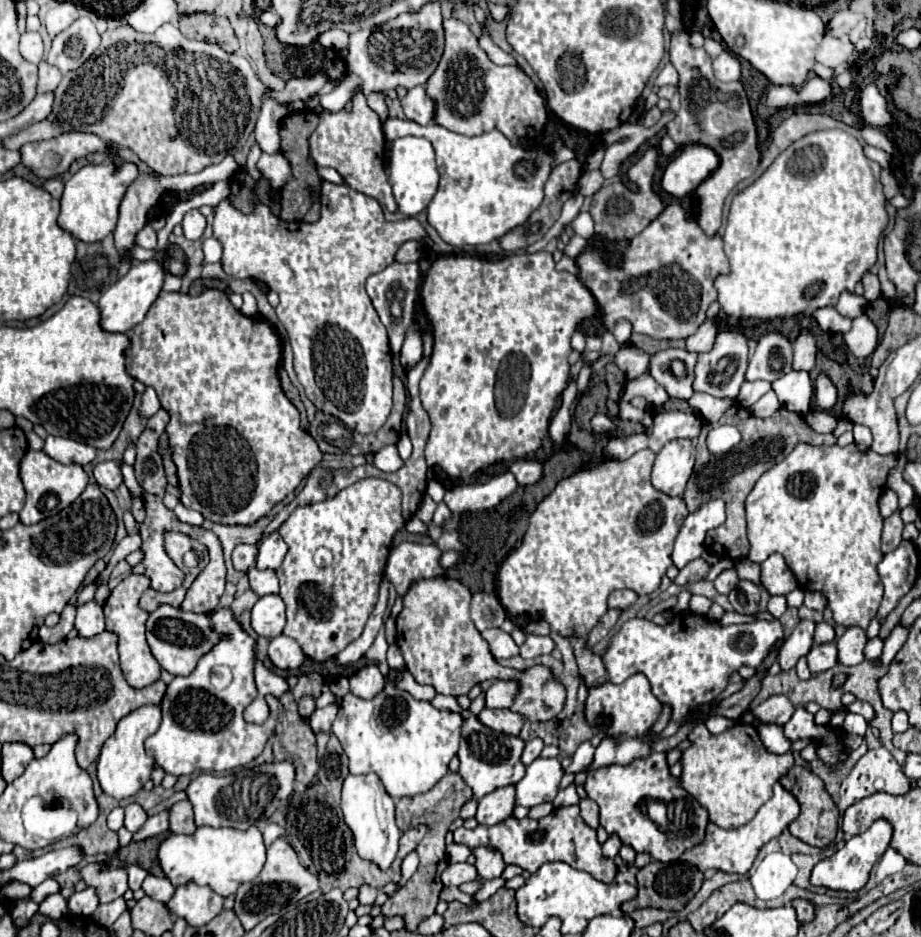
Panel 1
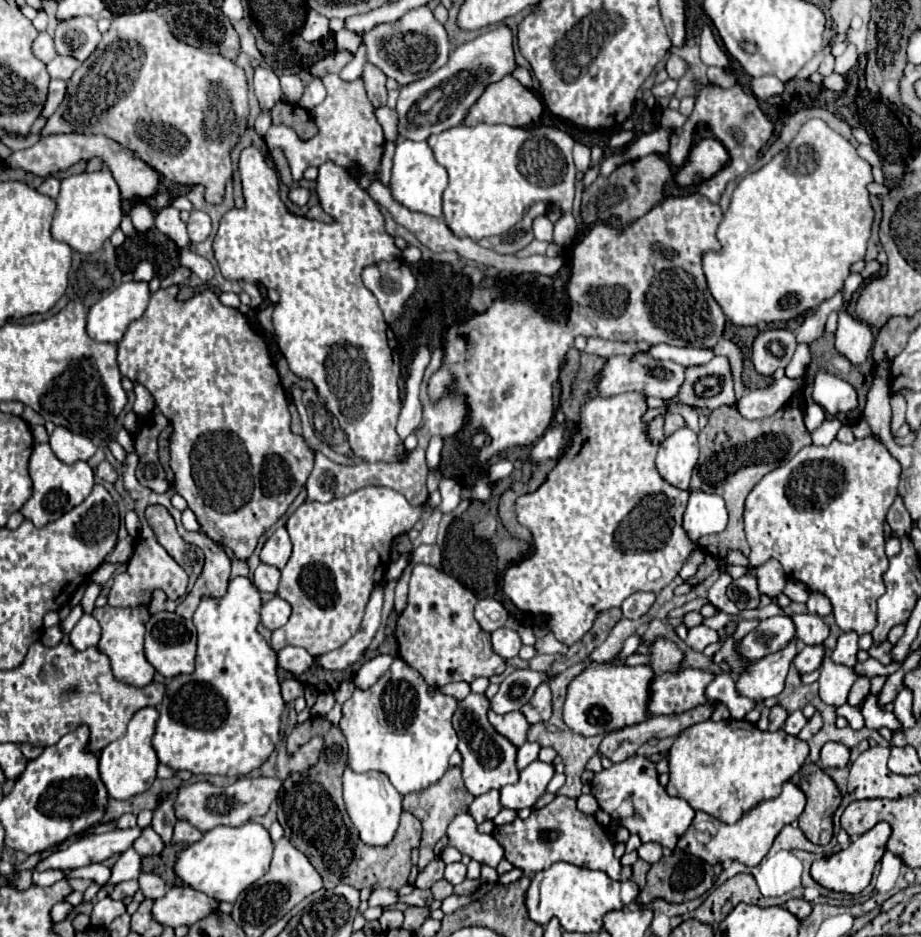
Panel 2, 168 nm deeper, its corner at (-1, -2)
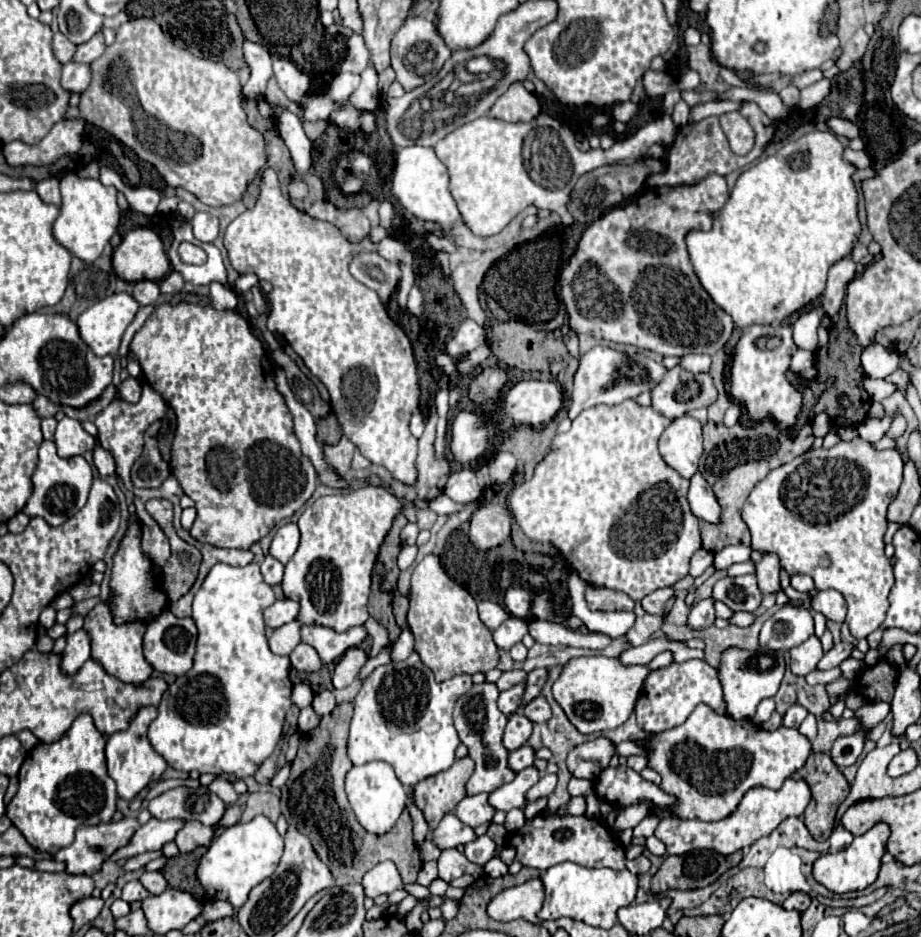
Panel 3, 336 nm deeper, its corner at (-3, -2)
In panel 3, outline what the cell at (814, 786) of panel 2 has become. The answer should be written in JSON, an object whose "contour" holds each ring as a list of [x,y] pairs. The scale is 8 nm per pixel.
{"contour":[[[813,752],[807,758],[805,766],[801,770],[797,770],[792,777],[796,780],[805,780],[809,784],[811,792],[813,792],[813,800],[809,802],[809,806],[807,806],[807,810],[803,814],[807,830],[811,832],[811,836],[815,840],[819,840],[819,842],[827,840],[831,836],[831,832],[833,832],[833,826],[835,826],[835,812],[841,806],[841,802],[849,796],[849,782],[841,774],[841,770],[835,766],[831,756],[823,754],[823,752]]]}

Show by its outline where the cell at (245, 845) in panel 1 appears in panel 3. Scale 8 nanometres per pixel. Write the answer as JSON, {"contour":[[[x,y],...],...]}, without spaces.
{"contour":[[[255,816],[251,822],[235,824],[227,828],[207,850],[207,854],[199,860],[197,878],[207,890],[211,900],[225,900],[233,904],[233,908],[241,908],[249,898],[249,892],[269,878],[283,854],[283,836],[277,832],[275,824],[265,816]]]}

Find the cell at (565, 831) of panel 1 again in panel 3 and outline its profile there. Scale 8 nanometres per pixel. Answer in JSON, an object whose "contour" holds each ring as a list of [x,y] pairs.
{"contour":[[[549,810],[529,820],[521,830],[509,834],[509,844],[517,848],[517,860],[523,866],[537,868],[539,872],[561,864],[561,862],[575,862],[585,868],[613,868],[625,870],[625,848],[617,842],[613,832],[601,820],[587,818],[587,816],[557,816]]]}

